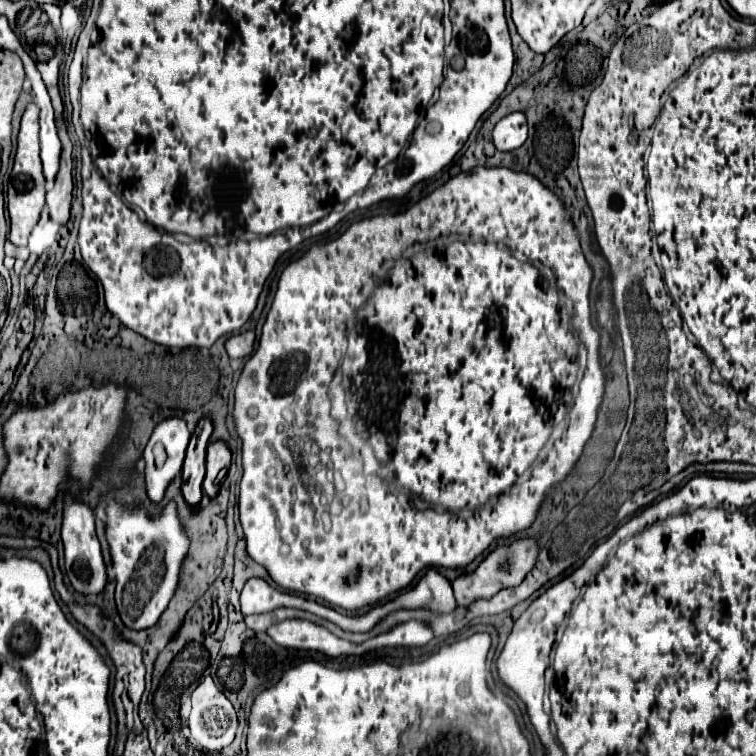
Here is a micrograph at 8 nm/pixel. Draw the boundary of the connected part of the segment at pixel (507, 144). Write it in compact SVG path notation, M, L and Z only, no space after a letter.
M521 112L501 118L493 130L493 144L499 152L511 152L527 140L527 120Z

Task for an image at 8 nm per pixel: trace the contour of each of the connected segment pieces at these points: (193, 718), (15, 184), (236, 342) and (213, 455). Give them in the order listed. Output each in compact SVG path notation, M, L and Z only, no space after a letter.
M205 676L199 686L191 692L191 716L189 716L189 730L191 730L191 740L205 750L221 750L233 742L237 731L237 714L229 698L215 686L211 676Z
M29 104L23 118L21 118L21 130L17 136L17 152L15 162L11 170L11 186L7 190L7 210L9 210L9 240L15 246L27 246L27 238L35 224L39 222L41 208L45 206L45 178L39 158L39 106Z
M247 330L243 334L235 334L227 340L225 348L227 348L227 354L229 358L233 360L241 360L245 356L249 356L253 352L253 344L255 344L255 332Z
M223 440L211 442L207 448L207 474L203 480L203 488L209 498L217 494L225 476L225 468L229 468L229 464L231 464L229 446Z

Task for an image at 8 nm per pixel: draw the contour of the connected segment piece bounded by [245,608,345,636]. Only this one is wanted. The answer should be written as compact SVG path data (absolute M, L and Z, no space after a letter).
M277 608L277 610L271 610L271 612L265 612L265 614L251 614L245 618L245 624L251 628L251 630L267 630L271 624L277 624L277 622L283 622L287 618L305 618L305 620L311 620L311 622L317 622L321 626L325 626L327 630L331 630L333 634L345 634L337 624L333 622L327 622L325 618L319 618L311 612L303 612L303 610L297 610L297 608Z

